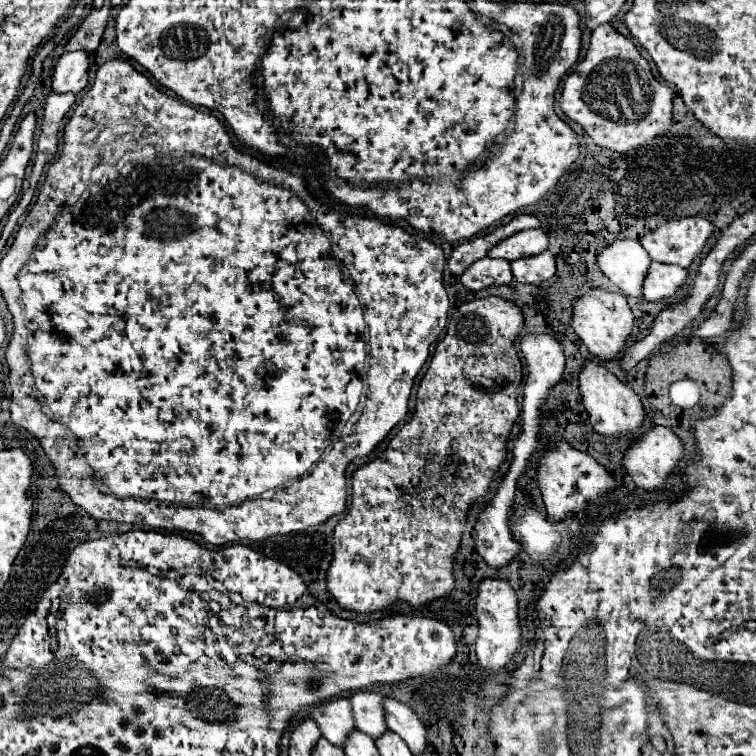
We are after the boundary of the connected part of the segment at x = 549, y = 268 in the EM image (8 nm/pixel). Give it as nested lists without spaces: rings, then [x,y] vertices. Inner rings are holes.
[[[542,252],[536,256],[528,256],[528,258],[518,258],[512,264],[512,274],[518,282],[522,284],[540,284],[546,282],[554,276],[556,272],[556,262],[552,252]]]

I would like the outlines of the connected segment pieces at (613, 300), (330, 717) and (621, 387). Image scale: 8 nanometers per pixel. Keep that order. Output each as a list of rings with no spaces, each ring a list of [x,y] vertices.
[[[594,288],[574,302],[572,328],[576,330],[580,340],[586,344],[590,354],[598,358],[602,364],[620,358],[620,354],[626,348],[626,340],[632,332],[632,326],[634,326],[634,314],[620,292],[606,292],[606,290]]]
[[[346,698],[332,700],[330,704],[320,704],[312,710],[312,718],[316,720],[322,736],[334,744],[334,746],[344,746],[346,738],[356,730],[354,718],[352,718],[352,706]]]
[[[586,362],[580,372],[580,394],[586,412],[590,414],[590,422],[596,432],[604,436],[636,436],[646,420],[644,406],[640,396],[620,382],[608,368],[596,362]]]

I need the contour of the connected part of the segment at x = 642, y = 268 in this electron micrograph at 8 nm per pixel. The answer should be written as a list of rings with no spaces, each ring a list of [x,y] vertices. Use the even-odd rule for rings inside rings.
[[[616,240],[598,254],[600,270],[624,292],[626,296],[644,298],[642,286],[650,270],[648,252],[636,240]]]

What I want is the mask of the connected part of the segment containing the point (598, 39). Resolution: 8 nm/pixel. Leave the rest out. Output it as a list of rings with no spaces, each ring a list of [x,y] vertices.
[[[602,24],[592,32],[590,48],[584,60],[578,62],[566,76],[560,108],[570,120],[578,122],[586,130],[586,134],[596,142],[596,146],[624,154],[658,136],[664,136],[672,128],[672,118],[674,118],[672,98],[674,92],[666,84],[654,78],[648,60],[638,52],[634,42],[624,34],[620,34],[614,26]]]

